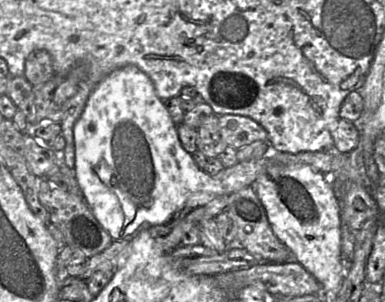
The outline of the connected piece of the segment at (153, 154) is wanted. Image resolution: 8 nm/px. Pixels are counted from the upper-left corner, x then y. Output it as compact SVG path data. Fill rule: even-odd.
M127 65L117 70L114 70L109 75L107 75L92 91L90 94L86 106L76 121L73 128L74 135L74 152L75 152L75 173L78 184L81 189L82 196L92 211L93 215L100 223L100 225L108 232L110 237L115 240L121 239L131 239L140 229L150 228L152 226L162 225L168 223L180 210L186 206L186 202L190 197L197 193L210 193L216 196L219 195L230 195L240 189L251 186L254 181L258 178L260 173L263 171L267 163L277 162L285 166L297 166L297 165L309 165L314 169L322 172L327 177L330 177L334 172L343 168L344 165L349 165L350 153L340 153L336 151L305 151L299 153L289 153L275 151L271 149L266 157L260 158L258 160L250 161L238 161L238 163L230 168L225 168L219 174L215 176L210 176L205 170L200 169L194 162L192 155L188 153L183 147L178 137L177 125L172 120L167 108L164 105L163 100L161 100L155 90L152 80L147 74L145 74L141 69L134 65Z

